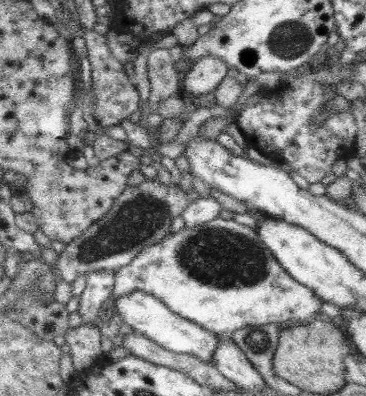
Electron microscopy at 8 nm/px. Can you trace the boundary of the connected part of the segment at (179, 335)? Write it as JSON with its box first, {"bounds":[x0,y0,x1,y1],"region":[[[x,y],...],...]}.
{"bounds":[115,291,219,364],"region":[[[130,291],[115,300],[115,307],[121,319],[135,332],[145,334],[151,341],[166,350],[198,357],[203,363],[212,364],[217,349],[219,335],[173,313],[160,299],[144,291]]]}

